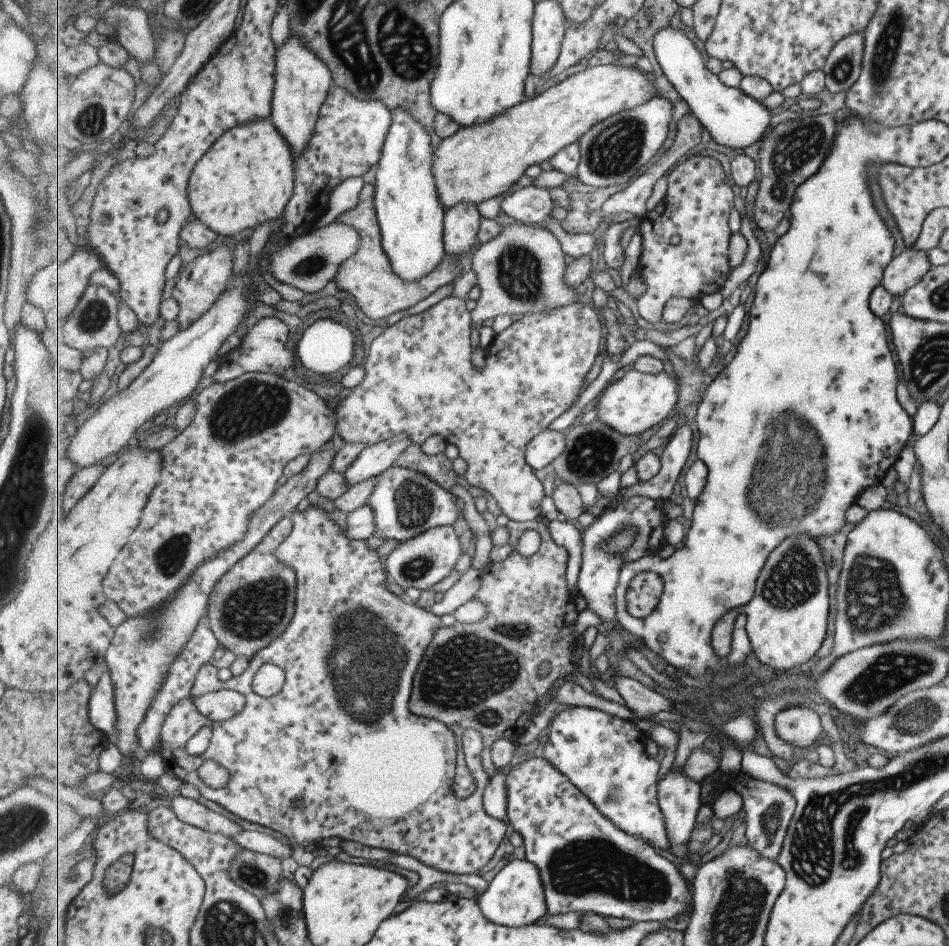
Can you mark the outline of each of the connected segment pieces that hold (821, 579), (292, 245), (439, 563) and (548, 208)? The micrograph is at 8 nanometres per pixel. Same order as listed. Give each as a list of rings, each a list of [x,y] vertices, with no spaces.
[[[793,536],[785,540],[779,548],[775,548],[775,552],[771,552],[771,560],[767,562],[767,568],[763,568],[763,576],[759,578],[755,600],[751,600],[751,604],[747,606],[749,621],[746,630],[751,636],[756,658],[762,664],[777,670],[791,670],[809,662],[823,642],[828,614],[827,578],[815,540],[807,536]]]
[[[336,219],[329,226],[317,228],[306,235],[289,242],[272,258],[271,273],[278,281],[289,284],[306,292],[317,292],[327,286],[327,282],[335,281],[339,268],[359,252],[361,232],[351,224]]]
[[[443,526],[431,528],[429,532],[413,540],[401,542],[397,550],[392,550],[389,560],[387,560],[387,573],[389,581],[399,585],[402,589],[416,588],[421,591],[435,586],[443,578],[447,578],[455,569],[455,564],[459,560],[461,552],[461,540],[455,532],[453,526]]]
[[[527,186],[511,193],[501,203],[504,214],[524,224],[541,224],[546,221],[553,210],[553,198],[549,188],[543,186]]]

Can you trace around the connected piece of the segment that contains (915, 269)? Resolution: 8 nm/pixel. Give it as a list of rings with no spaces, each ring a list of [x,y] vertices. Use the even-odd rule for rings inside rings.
[[[907,247],[905,252],[895,256],[885,266],[879,284],[894,298],[899,297],[914,286],[929,268],[930,264],[925,252]]]

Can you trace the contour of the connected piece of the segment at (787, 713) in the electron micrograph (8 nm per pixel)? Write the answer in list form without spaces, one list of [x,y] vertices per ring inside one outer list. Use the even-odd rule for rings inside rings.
[[[789,708],[775,716],[776,735],[795,747],[811,746],[819,740],[821,724],[819,717],[808,708]]]

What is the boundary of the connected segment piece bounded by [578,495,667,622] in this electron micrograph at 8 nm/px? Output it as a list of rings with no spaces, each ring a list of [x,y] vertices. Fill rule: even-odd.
[[[635,496],[631,500],[614,502],[605,512],[583,532],[583,557],[581,573],[579,576],[578,590],[587,602],[587,609],[593,610],[603,622],[617,622],[616,592],[621,578],[621,572],[627,562],[639,560],[645,556],[656,553],[667,543],[660,534],[666,525],[667,518],[663,512],[662,500],[653,500],[647,496]],[[635,528],[635,542],[625,548],[625,552],[611,552],[607,550],[607,540],[615,540],[623,530]]]

